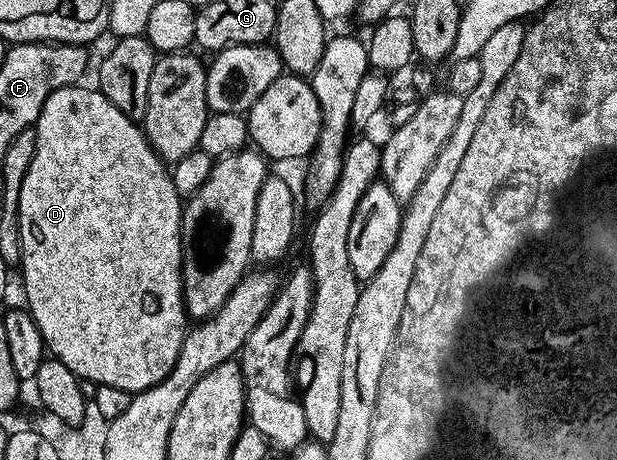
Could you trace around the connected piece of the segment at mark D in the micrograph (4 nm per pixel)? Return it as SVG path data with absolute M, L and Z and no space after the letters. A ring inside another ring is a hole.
M82 84L66 85L49 95L41 107L41 115L33 126L37 135L37 151L33 155L33 163L29 163L29 171L25 171L25 179L21 183L19 196L19 230L21 231L21 270L23 269L23 293L27 296L25 308L43 336L43 344L50 356L59 364L69 367L76 378L94 381L96 385L121 387L121 391L129 394L140 393L165 379L169 371L177 363L177 355L181 351L183 335L189 328L187 308L183 306L183 248L181 247L181 227L183 226L183 205L181 194L175 189L171 178L171 169L155 154L155 148L147 142L143 134L142 124L123 111L113 107L109 99L99 92L98 88L82 89ZM27 217L31 217L31 253L27 253ZM79 225L87 225L87 229L99 229L99 237L91 237L91 241L99 241L99 253L71 253L71 241L79 245L79 237L71 237L71 229L79 229ZM155 225L155 233L159 233L159 253L103 253L103 245L111 249L111 245L119 245L119 241L127 241L127 233L131 237L139 237L139 229L147 233Z

